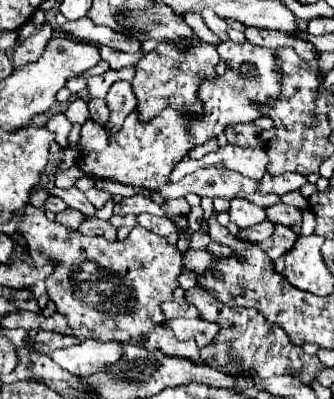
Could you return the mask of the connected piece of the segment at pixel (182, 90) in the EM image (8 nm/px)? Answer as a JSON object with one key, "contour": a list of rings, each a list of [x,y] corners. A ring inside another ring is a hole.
{"contour":[[[161,43],[161,49],[147,53],[135,67],[133,77],[133,91],[137,97],[137,113],[139,121],[151,121],[155,115],[159,115],[163,109],[173,107],[181,115],[197,121],[203,117],[203,103],[199,99],[199,85],[201,81],[215,79],[215,67],[219,63],[219,55],[215,51],[215,45],[199,43],[193,47],[177,47],[169,43]]]}

